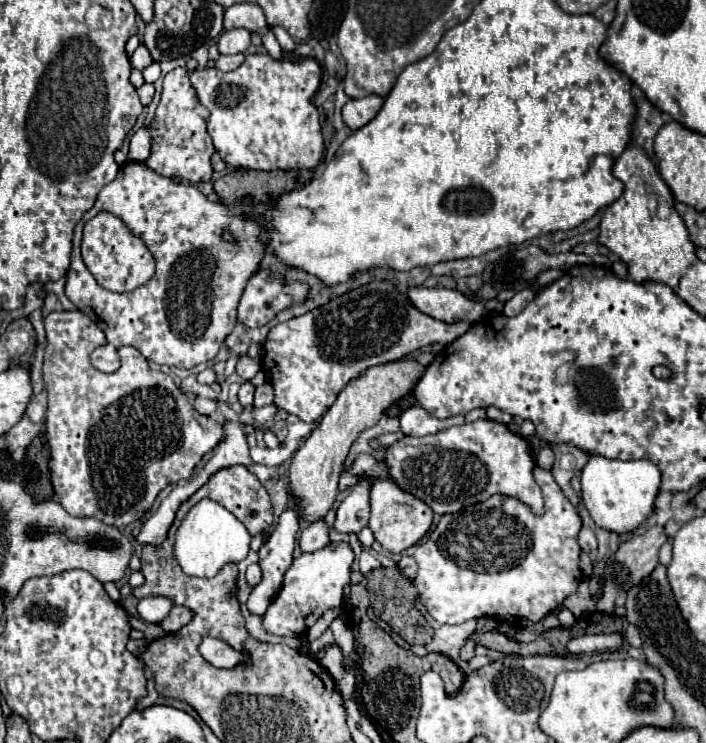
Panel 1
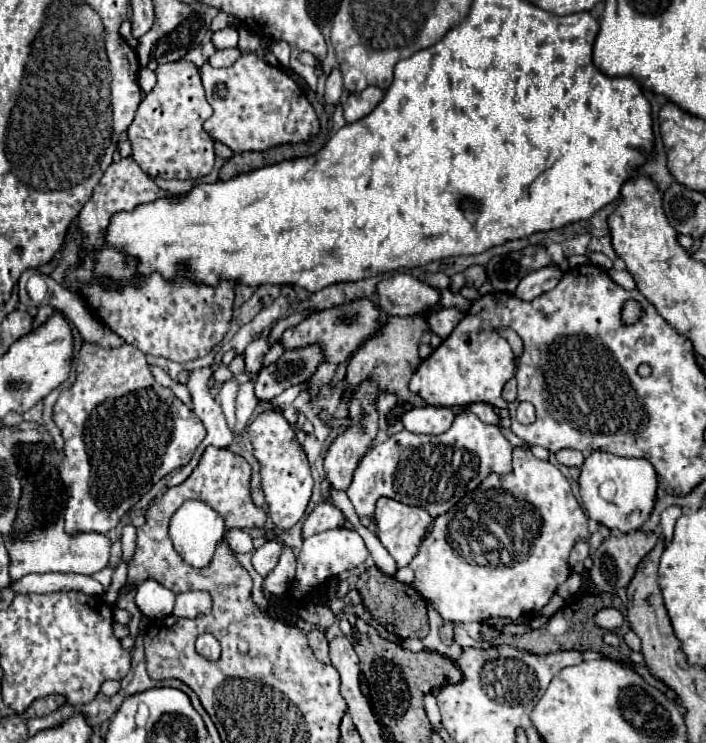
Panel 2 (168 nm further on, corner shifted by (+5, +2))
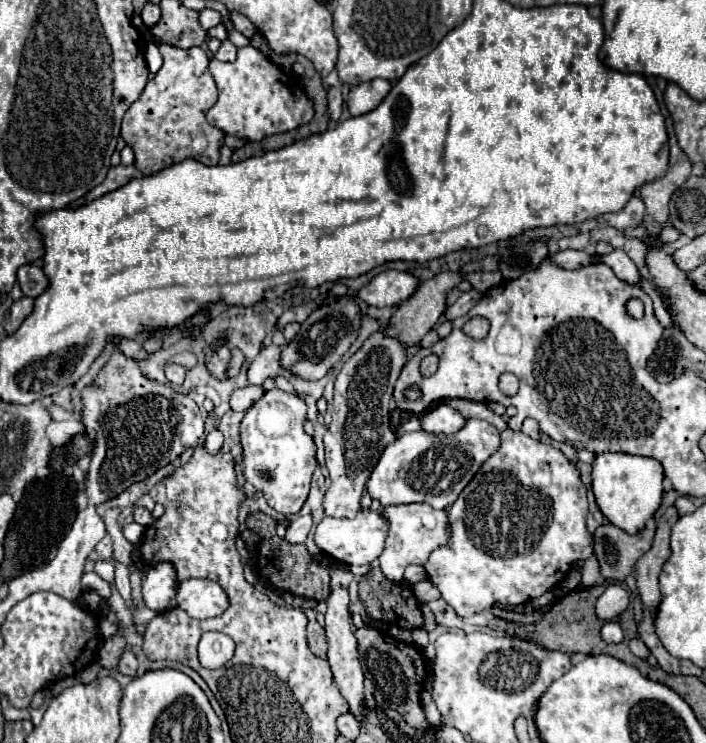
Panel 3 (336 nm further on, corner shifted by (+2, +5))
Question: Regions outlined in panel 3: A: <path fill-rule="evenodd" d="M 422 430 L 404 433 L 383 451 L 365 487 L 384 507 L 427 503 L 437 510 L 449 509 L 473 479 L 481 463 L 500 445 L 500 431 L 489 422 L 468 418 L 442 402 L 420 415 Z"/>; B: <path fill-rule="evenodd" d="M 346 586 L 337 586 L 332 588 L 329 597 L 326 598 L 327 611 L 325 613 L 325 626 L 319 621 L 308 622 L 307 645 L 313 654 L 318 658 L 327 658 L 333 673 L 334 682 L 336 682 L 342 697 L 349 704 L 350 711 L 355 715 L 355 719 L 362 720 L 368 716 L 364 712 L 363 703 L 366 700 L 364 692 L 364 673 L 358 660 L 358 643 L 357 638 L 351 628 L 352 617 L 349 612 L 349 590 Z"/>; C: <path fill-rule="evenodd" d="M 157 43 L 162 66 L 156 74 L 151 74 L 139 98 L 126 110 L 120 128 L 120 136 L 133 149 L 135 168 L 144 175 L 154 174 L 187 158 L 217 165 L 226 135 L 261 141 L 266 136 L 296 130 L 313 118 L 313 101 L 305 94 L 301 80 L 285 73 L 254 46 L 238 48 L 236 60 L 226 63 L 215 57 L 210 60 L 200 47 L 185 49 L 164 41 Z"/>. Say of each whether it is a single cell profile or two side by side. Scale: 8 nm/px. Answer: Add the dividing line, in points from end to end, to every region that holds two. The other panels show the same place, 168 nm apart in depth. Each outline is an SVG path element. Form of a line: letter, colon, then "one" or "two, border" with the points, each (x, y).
A: two, border (467, 419), (465, 424), (454, 433), (432, 433), (425, 429), (422, 430)
B: two, border (324, 626), (326, 642), (327, 657)
C: two, border (210, 60), (207, 67), (216, 85), (217, 99), (207, 110), (205, 119), (225, 135)

